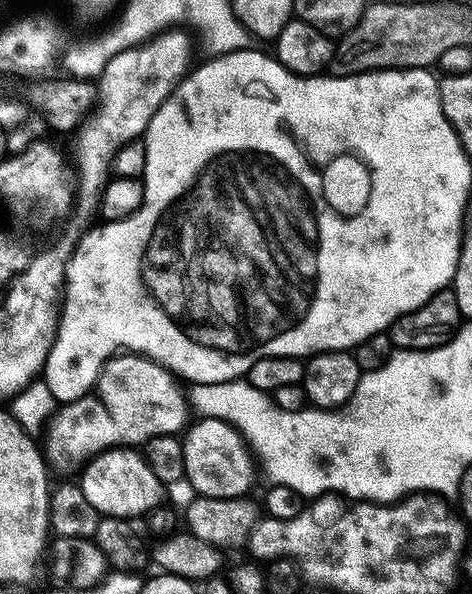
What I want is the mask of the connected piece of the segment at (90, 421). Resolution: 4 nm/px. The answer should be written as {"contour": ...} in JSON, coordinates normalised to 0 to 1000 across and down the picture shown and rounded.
{"contour":[[[246,596],[220,613],[210,641],[203,643],[197,663],[172,668],[167,673],[144,673],[131,684],[119,685],[95,721],[100,754],[95,747],[95,773],[110,790],[125,795],[165,796],[199,768],[212,768],[231,754],[267,754],[301,751],[316,737],[333,737],[341,731],[360,734],[386,729],[396,714],[400,673],[377,653],[373,635],[328,606],[292,596]]]}

